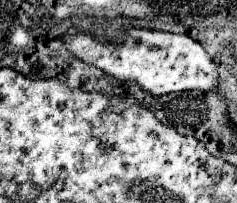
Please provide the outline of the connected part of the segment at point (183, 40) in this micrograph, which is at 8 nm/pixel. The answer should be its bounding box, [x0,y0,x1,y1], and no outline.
[65,28,219,96]

